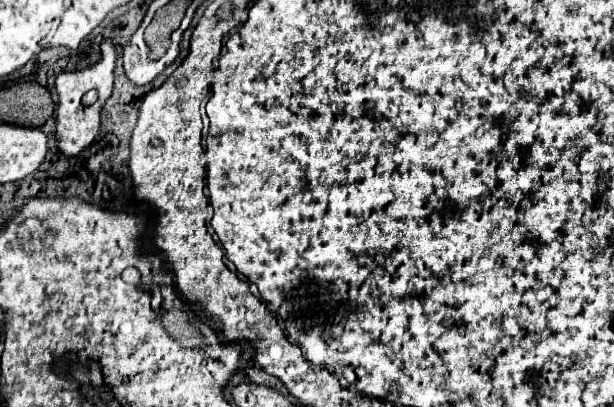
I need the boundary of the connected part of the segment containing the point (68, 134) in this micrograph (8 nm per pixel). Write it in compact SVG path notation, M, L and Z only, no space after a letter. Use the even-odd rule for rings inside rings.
M103 40L101 42L101 60L95 66L89 66L85 70L77 70L77 72L61 72L55 78L55 88L59 94L59 106L57 106L57 148L67 154L67 156L77 156L83 148L87 148L99 134L101 128L101 108L105 104L105 100L111 96L113 90L113 70L115 70L115 60L117 60L117 52L111 40ZM97 88L99 90L99 100L91 106L83 106L81 104L81 96L91 90Z

